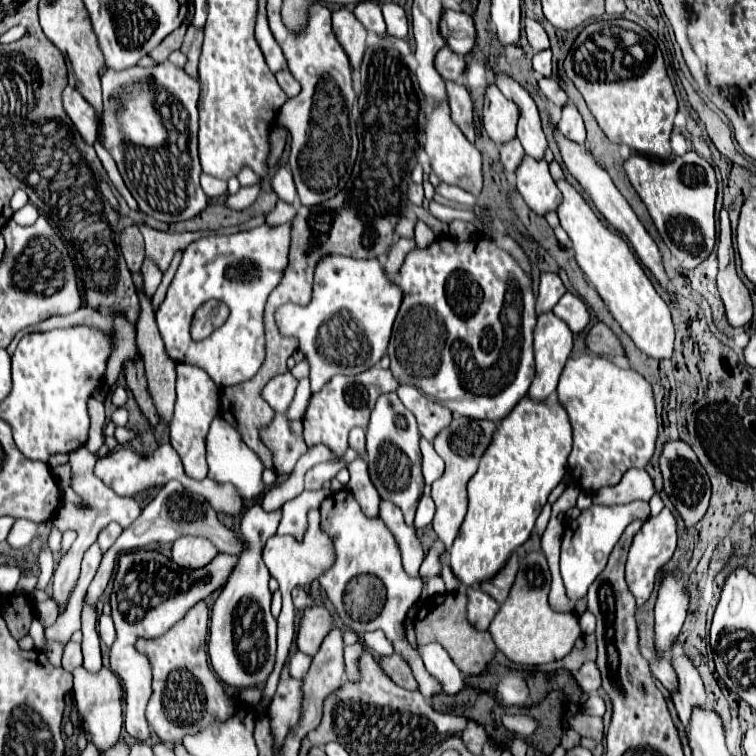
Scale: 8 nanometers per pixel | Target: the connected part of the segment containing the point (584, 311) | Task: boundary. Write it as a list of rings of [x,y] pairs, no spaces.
[[[566,293],[556,307],[552,309],[558,317],[564,317],[564,321],[570,325],[572,333],[582,333],[586,329],[586,325],[590,323],[590,311],[586,307],[586,303],[582,301],[582,297],[578,297],[576,293]]]

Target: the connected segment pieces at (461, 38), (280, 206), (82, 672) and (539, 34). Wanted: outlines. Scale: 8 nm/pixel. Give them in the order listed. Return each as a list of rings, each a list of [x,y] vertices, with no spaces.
[[[444,9],[440,17],[440,35],[444,37],[446,45],[454,53],[464,55],[472,51],[474,41],[476,41],[476,29],[474,29],[472,17],[462,11]]]
[[[278,199],[276,207],[266,215],[266,225],[276,227],[276,225],[282,225],[282,223],[288,223],[288,221],[294,219],[294,213],[296,213],[296,207],[292,203]]]
[[[80,665],[74,669],[74,695],[78,701],[80,721],[84,725],[86,739],[96,743],[100,751],[106,751],[116,745],[124,723],[124,689],[120,679],[108,667],[102,667],[98,673],[90,673]]]
[[[524,19],[524,33],[526,33],[526,37],[528,37],[528,43],[532,45],[532,49],[538,53],[538,51],[542,51],[542,49],[548,49],[550,47],[550,43],[548,43],[548,35],[546,35],[546,31],[542,29],[542,25],[538,23],[538,21],[534,21],[534,19]]]

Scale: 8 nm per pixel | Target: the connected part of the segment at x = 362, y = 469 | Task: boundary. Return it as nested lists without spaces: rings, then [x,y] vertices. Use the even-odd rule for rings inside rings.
[[[356,459],[354,463],[348,465],[348,471],[350,471],[348,491],[356,497],[356,501],[360,503],[366,517],[378,517],[380,497],[378,497],[378,491],[374,489],[374,485],[372,485],[372,481],[368,477],[366,461]]]

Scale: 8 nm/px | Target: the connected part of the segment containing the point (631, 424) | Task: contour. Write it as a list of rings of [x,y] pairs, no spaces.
[[[596,355],[572,357],[560,375],[558,399],[566,407],[574,429],[574,447],[568,457],[568,469],[572,481],[584,493],[616,485],[626,469],[646,467],[652,459],[658,421],[652,387],[640,373],[622,369]]]

